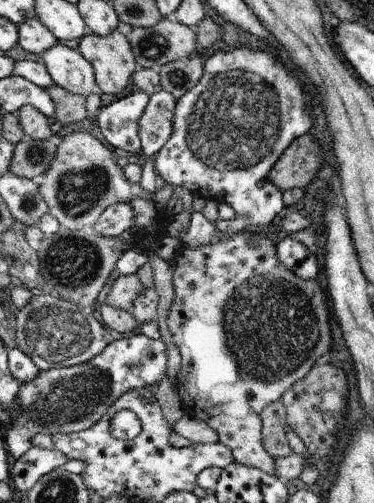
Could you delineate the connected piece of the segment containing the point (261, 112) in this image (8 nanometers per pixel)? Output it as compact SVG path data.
M216 47L204 58L201 79L177 99L171 137L153 156L154 169L169 185L185 187L193 196L205 200L212 198L233 207L236 213L233 221L217 221L215 225L221 235L213 241L222 242L247 227L270 226L287 210L281 189L275 187L267 175L287 147L309 129L311 113L307 95L303 95L303 85L291 77L291 71L287 71L269 51L249 47L223 51Z

